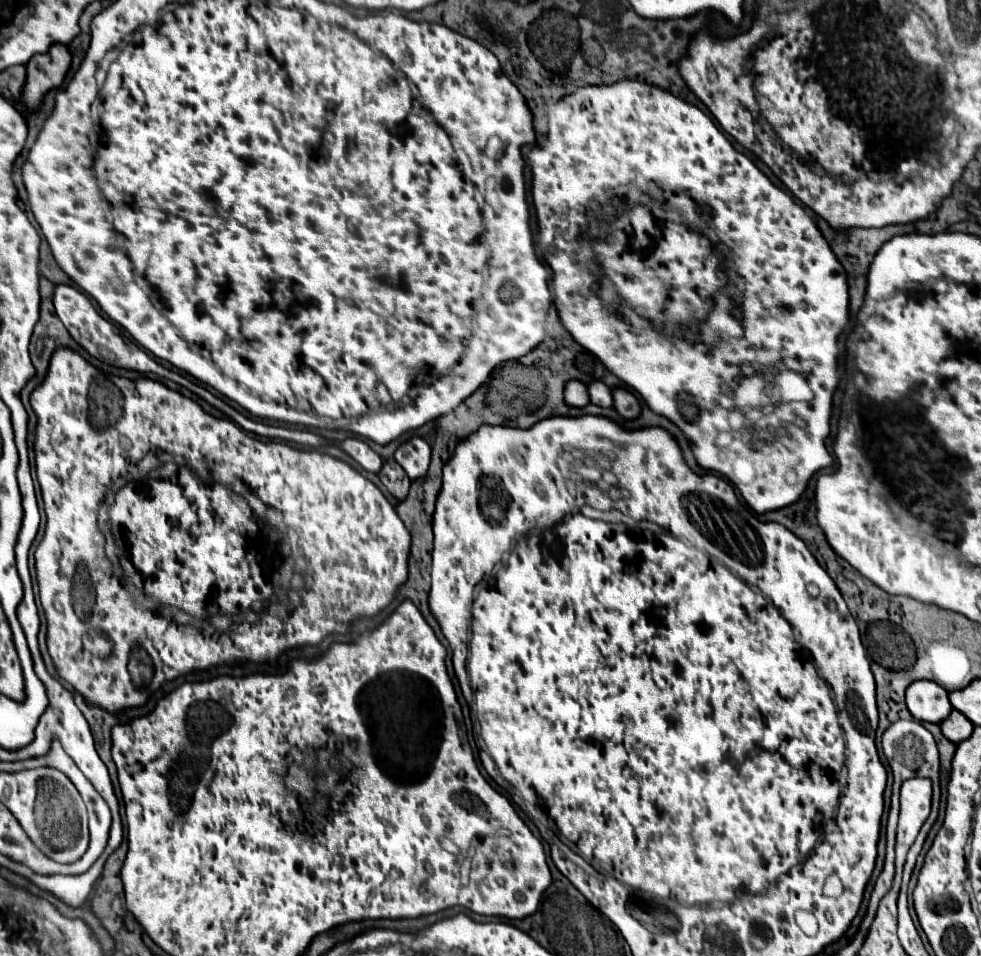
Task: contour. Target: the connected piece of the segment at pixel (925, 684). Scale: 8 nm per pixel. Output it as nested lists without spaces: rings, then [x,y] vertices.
[[[917,680],[907,688],[907,708],[915,720],[939,724],[953,710],[947,698],[947,690],[929,680]]]

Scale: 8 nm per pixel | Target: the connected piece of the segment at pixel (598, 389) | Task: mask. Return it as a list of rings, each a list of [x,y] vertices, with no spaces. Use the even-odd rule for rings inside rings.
[[[599,380],[589,386],[589,396],[591,396],[591,404],[595,404],[595,406],[601,406],[601,408],[611,408],[613,406],[611,388],[605,386]]]

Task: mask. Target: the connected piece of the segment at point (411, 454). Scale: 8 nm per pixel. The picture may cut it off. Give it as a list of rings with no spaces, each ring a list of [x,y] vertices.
[[[409,438],[395,452],[395,460],[403,466],[411,480],[425,476],[431,460],[431,446],[423,438]]]

